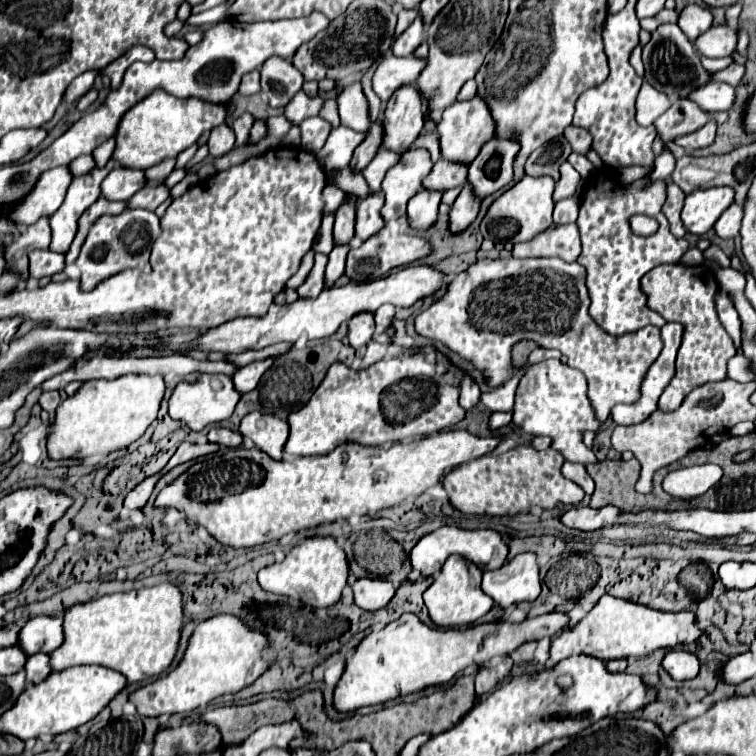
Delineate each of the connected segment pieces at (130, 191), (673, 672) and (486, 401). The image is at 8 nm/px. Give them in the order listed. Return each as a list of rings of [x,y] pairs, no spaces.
[[[118,166],[102,180],[102,196],[106,200],[130,200],[142,186],[144,186],[142,170]]]
[[[684,650],[668,652],[662,666],[674,680],[690,680],[700,670],[698,658],[692,652],[684,652]]]
[[[518,370],[518,374],[514,374],[508,382],[504,382],[498,388],[494,388],[492,392],[486,392],[482,396],[482,404],[488,406],[494,412],[508,412],[508,410],[512,410],[512,406],[514,406],[514,392],[516,392],[516,386],[518,386],[522,374],[524,374],[524,370]]]

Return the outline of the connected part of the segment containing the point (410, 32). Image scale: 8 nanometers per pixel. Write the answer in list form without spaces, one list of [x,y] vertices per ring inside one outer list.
[[[418,16],[394,42],[392,52],[396,56],[410,56],[422,42],[424,42],[424,24],[422,24],[422,16]]]

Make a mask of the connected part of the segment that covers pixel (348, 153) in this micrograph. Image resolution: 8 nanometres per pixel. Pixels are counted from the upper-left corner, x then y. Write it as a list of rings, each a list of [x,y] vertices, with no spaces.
[[[346,126],[332,128],[324,148],[320,152],[316,152],[314,156],[318,158],[320,166],[326,172],[336,170],[336,168],[346,168],[350,164],[354,148],[362,142],[364,136],[366,136],[364,132],[356,132],[356,130],[350,130]]]

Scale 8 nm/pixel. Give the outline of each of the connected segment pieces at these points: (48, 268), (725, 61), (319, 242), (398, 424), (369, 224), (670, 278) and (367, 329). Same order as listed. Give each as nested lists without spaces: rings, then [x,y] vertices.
[[[34,250],[34,254],[30,254],[30,276],[40,280],[44,276],[54,276],[58,272],[62,272],[66,266],[64,256],[50,252],[50,250]]]
[[[702,58],[702,66],[706,72],[718,72],[718,70],[724,70],[726,66],[730,66],[732,58],[716,58],[716,60],[710,60],[710,58]]]
[[[326,214],[324,220],[322,220],[320,232],[318,232],[318,238],[316,238],[316,244],[314,244],[316,252],[328,254],[334,248],[334,238],[332,238],[332,224],[334,224],[334,220],[332,218],[334,218],[334,214]]]
[[[400,354],[396,358],[376,362],[374,366],[364,370],[352,370],[342,362],[332,364],[326,378],[312,394],[310,402],[288,416],[290,438],[284,452],[296,456],[320,456],[332,452],[346,440],[380,446],[384,442],[400,442],[408,436],[422,436],[450,428],[466,414],[466,410],[458,404],[458,380],[460,378],[456,378],[450,362],[432,364],[426,360],[424,354]]]
[[[370,192],[366,198],[362,198],[358,202],[358,208],[356,208],[356,236],[360,240],[368,240],[370,236],[374,236],[384,226],[384,220],[380,216],[382,202],[384,202],[382,192]]]
[[[664,264],[650,270],[642,278],[642,292],[646,294],[650,310],[658,312],[668,322],[684,324],[684,338],[676,358],[676,374],[662,392],[658,400],[660,410],[676,410],[684,396],[694,388],[726,378],[726,362],[736,354],[736,346],[722,322],[718,320],[714,296],[718,292],[718,282],[714,274],[704,266],[682,266],[682,264]]]
[[[360,312],[348,322],[348,340],[350,346],[360,350],[374,336],[374,316],[370,312]]]

